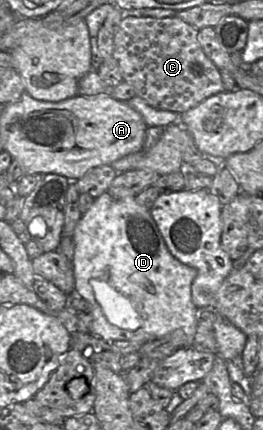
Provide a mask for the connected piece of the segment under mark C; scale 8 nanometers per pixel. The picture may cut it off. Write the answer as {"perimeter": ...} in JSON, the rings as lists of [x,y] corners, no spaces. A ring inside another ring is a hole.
{"perimeter":[[[174,16],[125,17],[113,38],[113,58],[118,62],[123,80],[130,84],[136,96],[156,109],[183,113],[194,108],[210,96],[224,92],[220,70],[206,56],[199,42],[199,30]]]}

